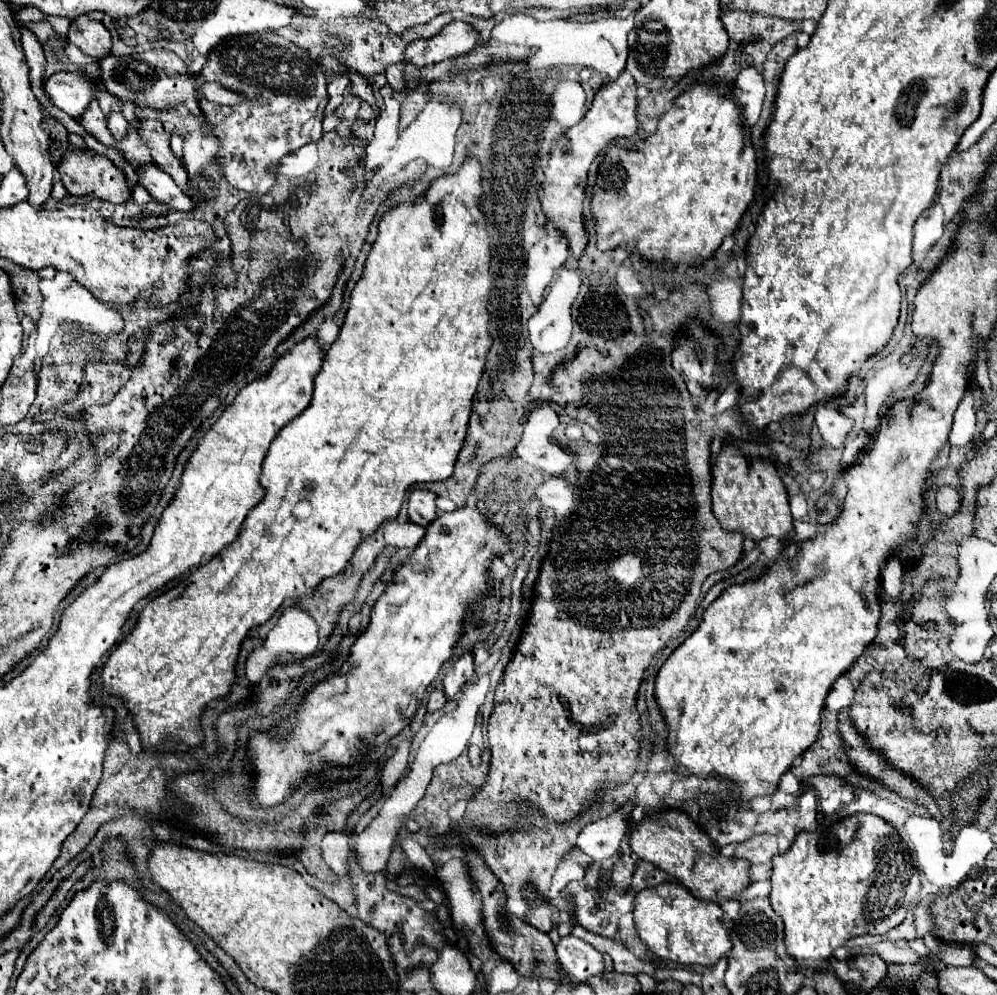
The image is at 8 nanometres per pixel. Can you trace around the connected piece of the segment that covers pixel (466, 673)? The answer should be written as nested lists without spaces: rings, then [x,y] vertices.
[[[464,651],[462,657],[448,669],[446,677],[442,679],[444,693],[448,695],[448,699],[452,699],[462,689],[462,685],[468,679],[474,679],[474,659],[472,659],[472,651]]]

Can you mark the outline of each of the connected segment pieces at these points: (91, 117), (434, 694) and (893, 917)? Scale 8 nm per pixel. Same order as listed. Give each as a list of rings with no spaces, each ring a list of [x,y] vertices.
[[[92,103],[92,107],[80,117],[80,123],[84,125],[86,131],[90,131],[90,133],[92,133],[100,143],[104,143],[106,147],[114,147],[114,145],[116,145],[112,133],[110,133],[108,127],[106,127],[106,117],[104,117],[104,113],[100,111],[98,103]]]
[[[435,689],[428,696],[427,709],[435,711],[441,709],[446,703],[447,698],[441,689]]]
[[[868,813],[852,815],[812,833],[798,833],[792,847],[784,855],[776,855],[770,881],[770,901],[774,911],[784,919],[788,955],[810,971],[822,971],[834,957],[834,951],[848,939],[864,933],[888,933],[892,927],[900,925],[914,903],[912,899],[920,893],[920,877],[908,855],[908,847],[892,825]]]

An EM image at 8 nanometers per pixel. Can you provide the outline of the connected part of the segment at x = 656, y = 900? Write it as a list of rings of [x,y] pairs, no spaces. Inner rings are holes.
[[[660,883],[636,893],[634,921],[640,939],[658,959],[710,967],[732,949],[728,931],[722,925],[720,905],[696,899],[680,883]]]

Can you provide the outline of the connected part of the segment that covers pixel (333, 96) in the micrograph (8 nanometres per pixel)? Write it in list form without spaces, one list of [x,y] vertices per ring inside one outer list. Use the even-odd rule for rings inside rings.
[[[344,71],[344,73],[338,73],[330,85],[328,85],[328,95],[330,95],[330,103],[326,107],[326,113],[334,111],[340,107],[340,103],[344,101],[344,89],[350,85],[350,73]]]

